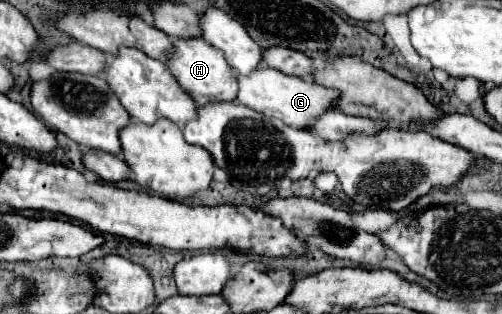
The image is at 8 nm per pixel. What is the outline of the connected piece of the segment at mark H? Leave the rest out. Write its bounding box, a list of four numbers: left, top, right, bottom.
[167,39,237,105]

